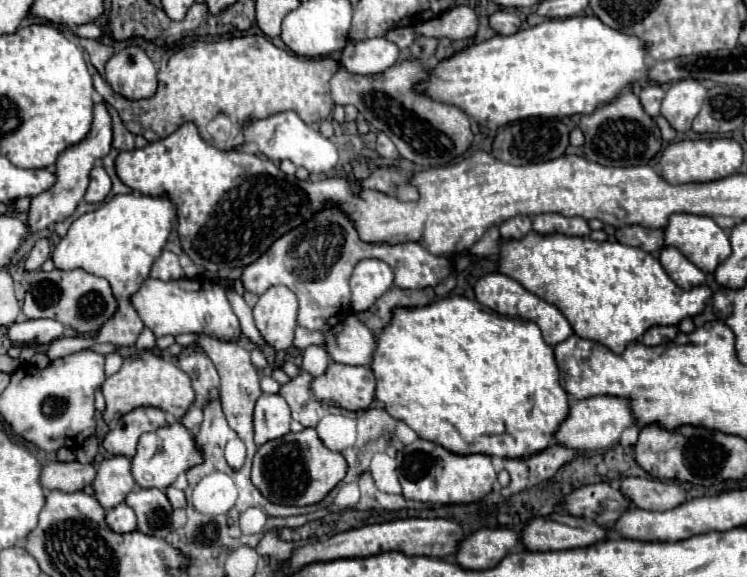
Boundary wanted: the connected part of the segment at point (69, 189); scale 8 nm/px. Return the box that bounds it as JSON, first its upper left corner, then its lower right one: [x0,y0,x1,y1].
[28,102,112,232]

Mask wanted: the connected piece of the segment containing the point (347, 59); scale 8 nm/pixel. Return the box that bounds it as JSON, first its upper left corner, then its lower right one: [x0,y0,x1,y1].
[342,38,398,74]

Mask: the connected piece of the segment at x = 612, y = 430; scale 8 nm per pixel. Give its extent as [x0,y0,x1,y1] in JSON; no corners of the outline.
[556,396,636,452]

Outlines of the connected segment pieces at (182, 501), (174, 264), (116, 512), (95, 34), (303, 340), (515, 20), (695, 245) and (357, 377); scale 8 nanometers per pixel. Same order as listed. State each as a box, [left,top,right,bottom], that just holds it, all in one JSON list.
[[166,486,186,508],[150,250,184,280],[106,504,136,532],[72,22,102,38],[294,326,324,348],[488,10,522,34],[664,214,730,272],[312,364,376,412]]

